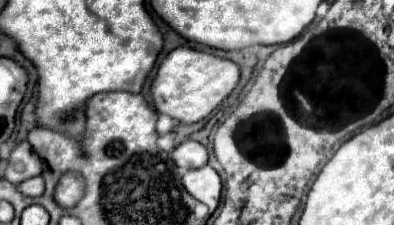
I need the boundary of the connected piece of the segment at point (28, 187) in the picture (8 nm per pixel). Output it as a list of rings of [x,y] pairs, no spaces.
[[[31,178],[18,186],[18,190],[26,196],[40,196],[44,192],[44,180],[42,178]]]

